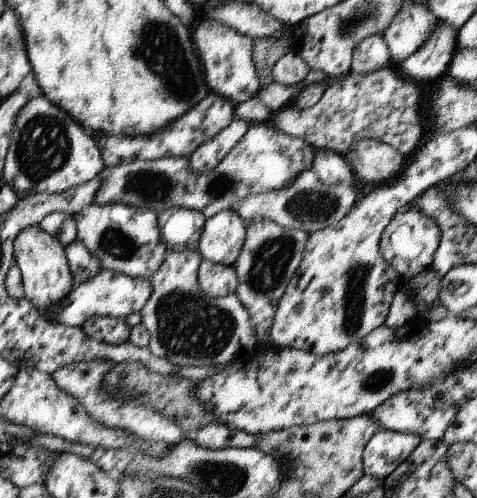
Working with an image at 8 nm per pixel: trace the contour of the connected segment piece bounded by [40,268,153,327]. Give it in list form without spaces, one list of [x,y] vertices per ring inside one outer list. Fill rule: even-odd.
[[[103,268],[100,276],[94,276],[94,280],[88,280],[88,282],[73,288],[69,295],[62,300],[60,306],[54,306],[50,312],[40,314],[40,318],[49,323],[63,324],[69,327],[83,327],[86,320],[92,316],[126,319],[132,312],[141,312],[152,294],[153,285],[149,279],[124,276],[122,273]]]

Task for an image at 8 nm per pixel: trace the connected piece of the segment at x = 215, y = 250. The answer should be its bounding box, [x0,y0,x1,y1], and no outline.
[198,209,246,266]

